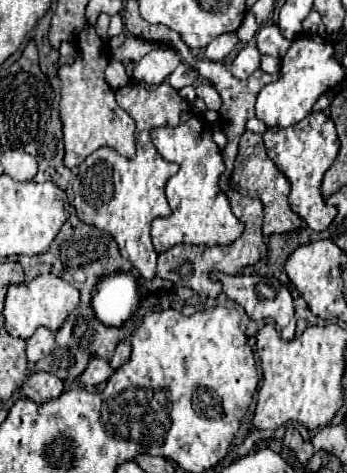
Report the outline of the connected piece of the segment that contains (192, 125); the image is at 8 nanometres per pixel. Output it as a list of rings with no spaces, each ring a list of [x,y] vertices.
[[[194,114],[178,128],[155,128],[151,139],[159,154],[180,166],[180,172],[176,172],[166,184],[166,198],[172,214],[152,222],[152,242],[156,252],[164,252],[176,244],[216,246],[234,242],[244,226],[232,214],[230,200],[218,186],[218,180],[224,174],[224,160],[220,148],[212,140],[212,130],[204,116],[198,118],[198,114]]]

